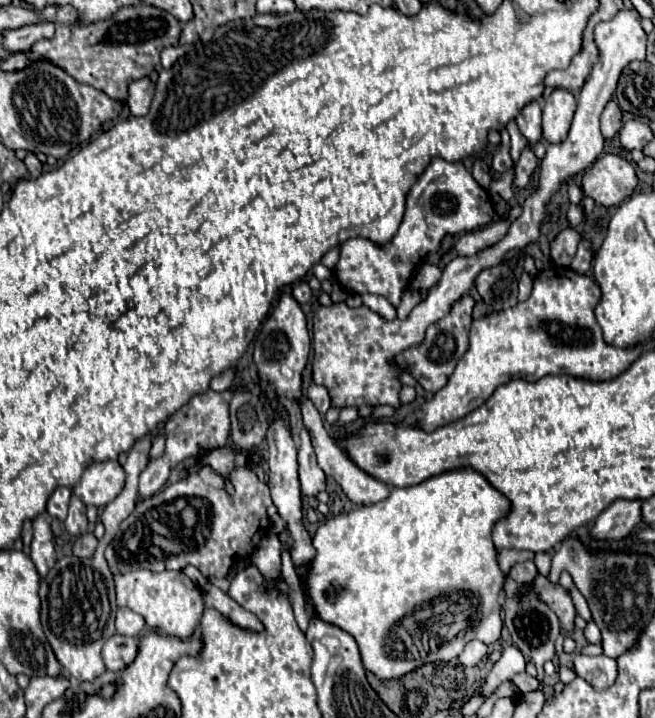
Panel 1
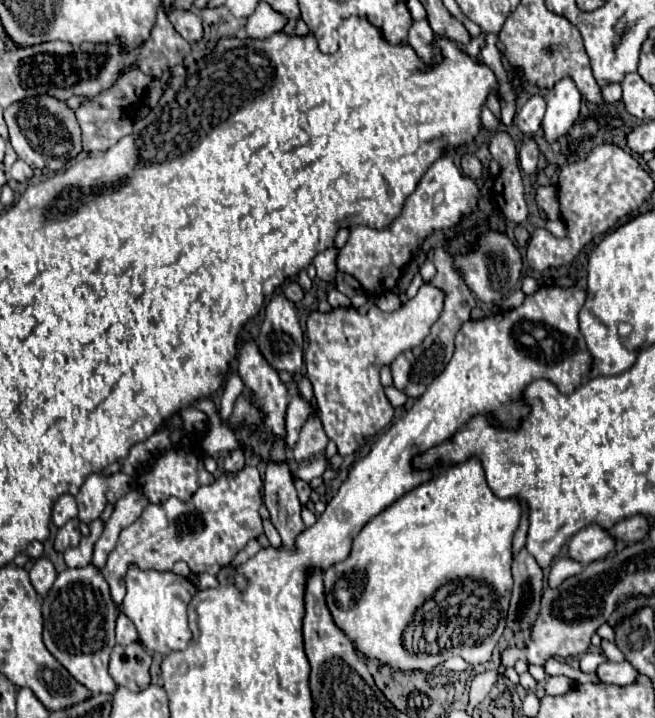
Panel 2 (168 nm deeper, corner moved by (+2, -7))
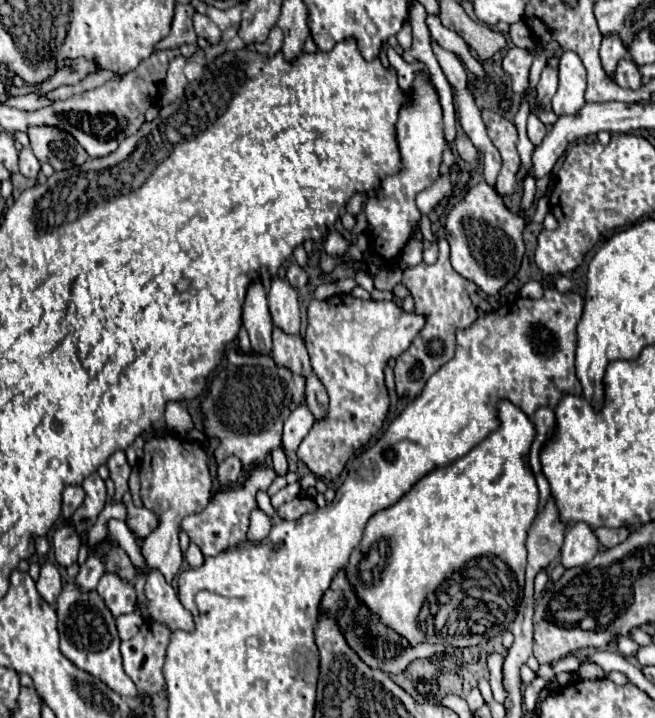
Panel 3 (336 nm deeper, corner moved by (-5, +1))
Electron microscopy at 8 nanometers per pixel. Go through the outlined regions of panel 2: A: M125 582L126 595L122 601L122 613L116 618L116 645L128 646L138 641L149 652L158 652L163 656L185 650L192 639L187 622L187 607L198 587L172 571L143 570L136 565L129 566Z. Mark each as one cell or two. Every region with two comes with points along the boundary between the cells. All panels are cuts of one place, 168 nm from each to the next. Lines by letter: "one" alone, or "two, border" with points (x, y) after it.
A: two, border (122, 612), (134, 625), (138, 641)

